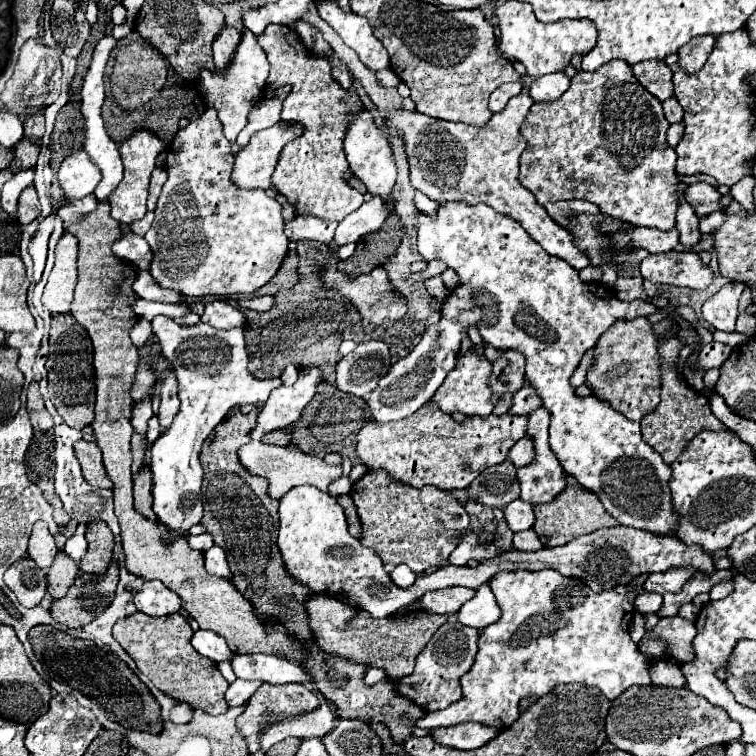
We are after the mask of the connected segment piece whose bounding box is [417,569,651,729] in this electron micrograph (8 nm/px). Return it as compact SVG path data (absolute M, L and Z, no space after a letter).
M541 569L541 571L501 571L491 579L491 587L493 587L493 595L501 607L501 617L499 621L495 621L493 625L487 625L481 631L479 637L479 651L475 655L475 663L473 667L461 677L461 689L463 689L463 699L451 703L447 709L443 711L433 711L427 713L423 719L419 719L419 727L421 729L435 729L435 727L451 727L451 725L459 725L459 723L481 723L481 725L489 725L495 729L505 729L511 727L517 721L517 707L519 701L523 697L543 697L547 695L555 685L559 683L591 683L591 687L597 687L601 693L605 693L605 697L609 701L613 701L615 697L619 697L623 691L627 691L633 685L651 685L651 677L649 677L649 661L647 657L639 651L639 647L631 641L629 637L629 623L631 623L631 605L627 603L625 595L619 595L615 591L601 591L601 593L593 593L583 581L579 579L571 579L571 577L563 577L559 571L555 569Z

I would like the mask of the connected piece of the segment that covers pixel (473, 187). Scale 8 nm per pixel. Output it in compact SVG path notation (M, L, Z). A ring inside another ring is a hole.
M519 93L509 99L503 111L495 113L485 127L471 127L465 123L449 123L417 111L393 109L387 115L387 125L401 133L405 143L405 155L409 163L411 185L425 193L437 203L445 201L465 201L467 205L485 203L497 213L509 215L519 221L523 229L535 239L549 255L565 259L575 269L589 265L589 259L573 245L573 237L561 225L557 225L545 211L537 205L535 197L519 183L519 157L525 151L525 139L519 129L533 105L527 93Z

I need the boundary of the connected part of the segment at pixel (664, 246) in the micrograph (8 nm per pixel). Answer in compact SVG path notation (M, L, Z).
M637 227L633 229L633 247L635 249L647 249L649 253L663 253L675 249L679 243L677 229L671 231L659 231L649 227Z

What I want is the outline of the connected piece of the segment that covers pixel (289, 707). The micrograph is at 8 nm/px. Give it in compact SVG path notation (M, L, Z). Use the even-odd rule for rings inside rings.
M263 683L255 695L249 699L245 711L237 717L237 729L239 733L245 737L249 753L257 753L261 749L259 741L261 735L265 733L265 729L277 721L285 721L289 717L299 717L305 713L311 713L313 709L319 707L319 697L309 691L303 683L287 683L287 685L271 685L271 683Z

